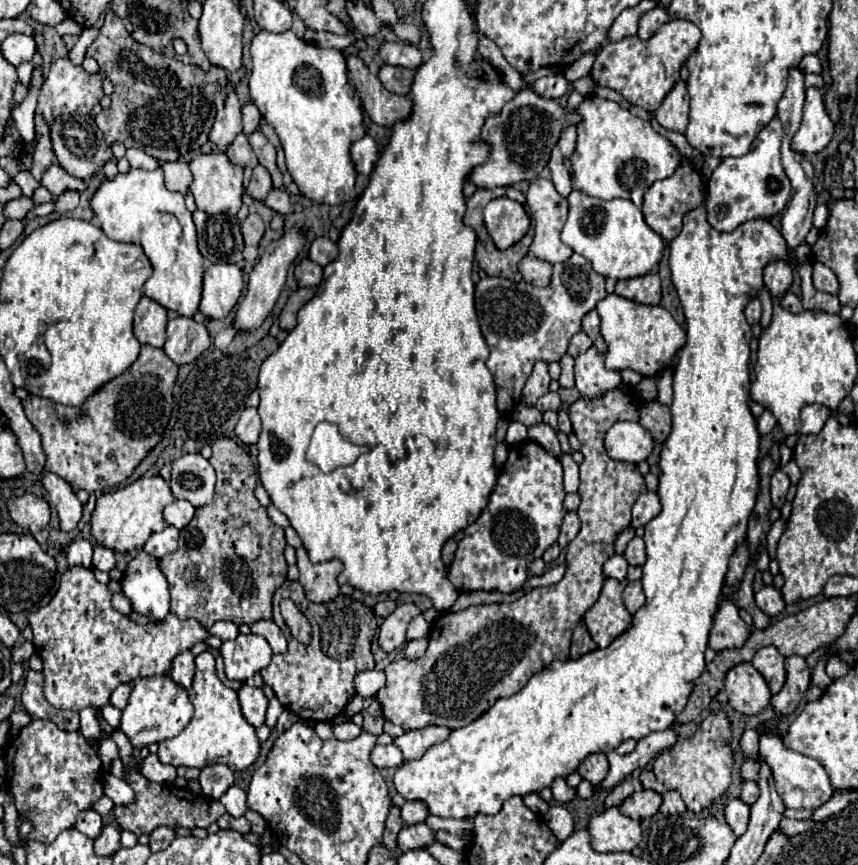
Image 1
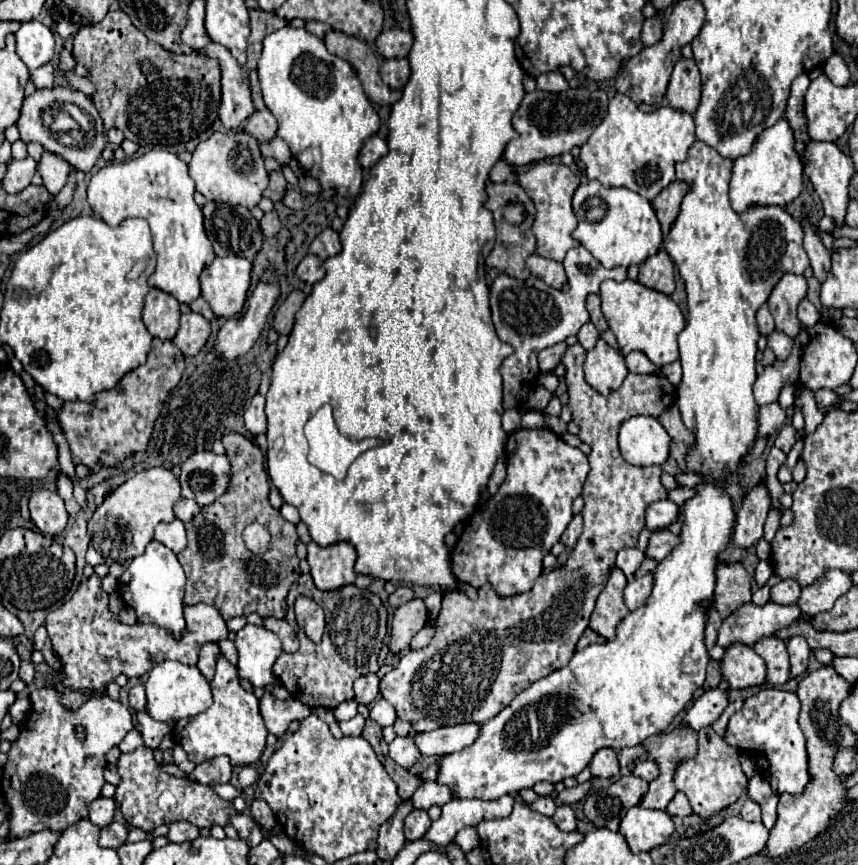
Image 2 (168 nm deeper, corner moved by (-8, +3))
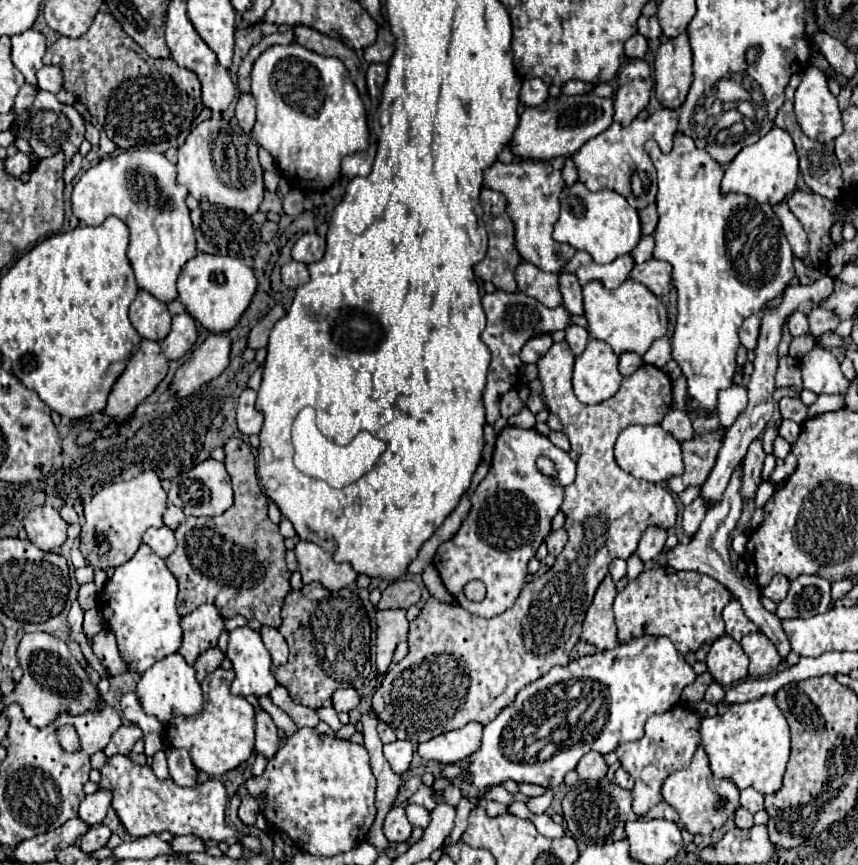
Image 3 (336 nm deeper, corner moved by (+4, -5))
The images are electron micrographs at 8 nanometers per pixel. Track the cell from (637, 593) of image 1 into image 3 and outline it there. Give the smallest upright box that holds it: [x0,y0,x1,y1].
[614,567,730,655]

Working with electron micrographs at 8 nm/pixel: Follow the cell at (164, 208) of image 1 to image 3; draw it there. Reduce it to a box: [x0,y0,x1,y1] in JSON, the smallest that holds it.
[72,148,196,303]

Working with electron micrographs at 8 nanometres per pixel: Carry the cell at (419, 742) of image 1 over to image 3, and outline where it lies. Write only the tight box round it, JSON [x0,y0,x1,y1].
[416,723,482,763]

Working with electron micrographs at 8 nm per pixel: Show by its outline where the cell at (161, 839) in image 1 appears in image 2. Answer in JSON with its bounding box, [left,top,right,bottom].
[168,821,200,843]

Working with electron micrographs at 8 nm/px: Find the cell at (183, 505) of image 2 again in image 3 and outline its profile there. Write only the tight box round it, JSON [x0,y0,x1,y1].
[164,503,186,529]

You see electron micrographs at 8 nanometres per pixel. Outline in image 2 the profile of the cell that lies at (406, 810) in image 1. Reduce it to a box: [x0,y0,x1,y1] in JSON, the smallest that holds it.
[412,781,452,809]

